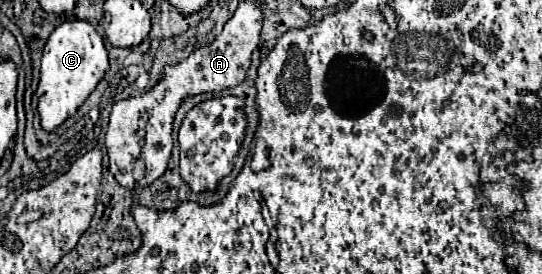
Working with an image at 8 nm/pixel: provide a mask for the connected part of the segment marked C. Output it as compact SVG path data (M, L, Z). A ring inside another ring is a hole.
M65 21L61 23L45 43L43 59L41 59L41 81L37 87L39 97L39 115L41 125L45 131L53 131L59 127L69 115L73 115L97 83L103 79L105 71L109 69L107 51L103 39L99 37L97 29L89 21Z

